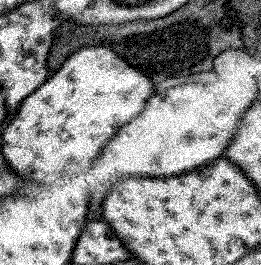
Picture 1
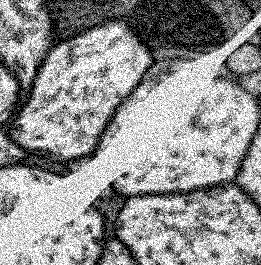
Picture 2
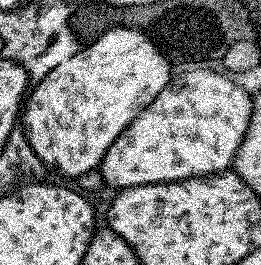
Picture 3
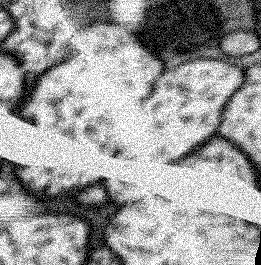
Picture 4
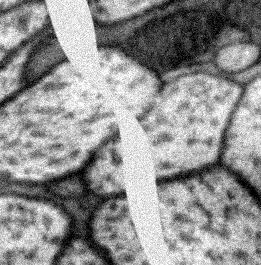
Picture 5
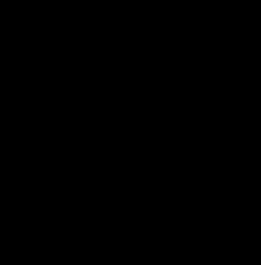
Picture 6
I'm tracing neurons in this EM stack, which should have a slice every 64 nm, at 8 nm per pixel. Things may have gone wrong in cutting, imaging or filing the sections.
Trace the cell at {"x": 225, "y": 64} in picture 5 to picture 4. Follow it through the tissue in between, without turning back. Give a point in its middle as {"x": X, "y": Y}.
{"x": 240, "y": 44}

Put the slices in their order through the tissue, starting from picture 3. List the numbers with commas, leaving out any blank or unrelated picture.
3, 2, 4, 1, 5

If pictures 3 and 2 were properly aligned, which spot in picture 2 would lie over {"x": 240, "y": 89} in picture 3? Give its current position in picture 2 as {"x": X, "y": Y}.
{"x": 250, "y": 90}

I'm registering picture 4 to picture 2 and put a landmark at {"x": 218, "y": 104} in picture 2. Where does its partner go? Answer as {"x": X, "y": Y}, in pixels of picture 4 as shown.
{"x": 207, "y": 76}

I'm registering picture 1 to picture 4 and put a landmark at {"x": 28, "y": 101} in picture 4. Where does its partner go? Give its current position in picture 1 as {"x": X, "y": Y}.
{"x": 14, "y": 124}

